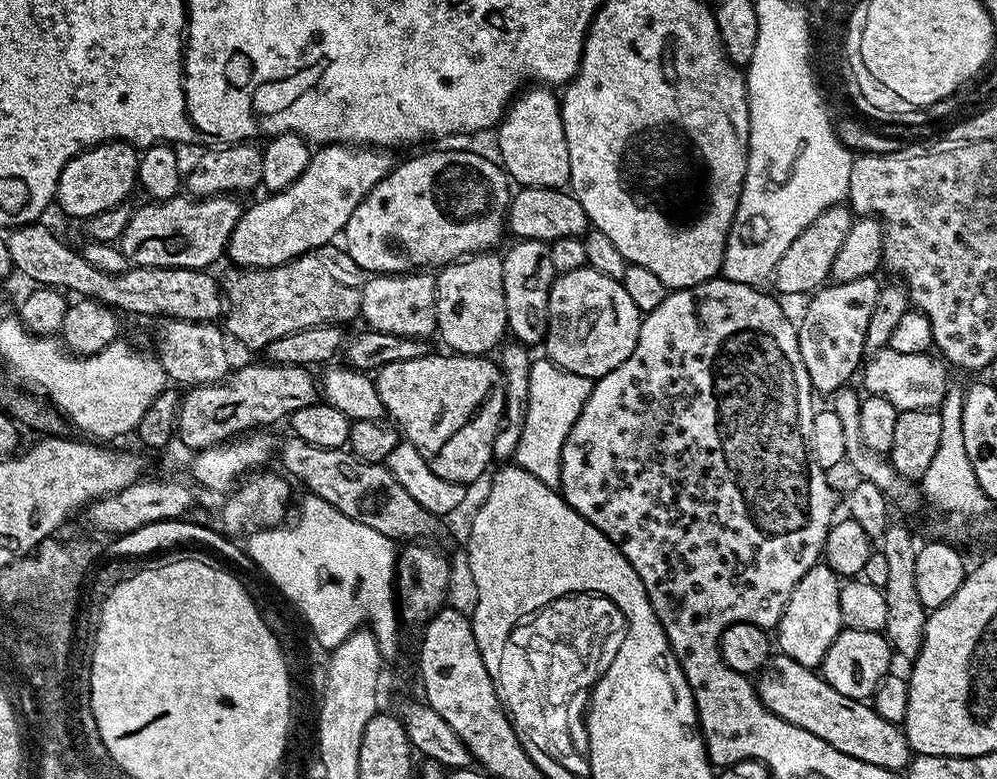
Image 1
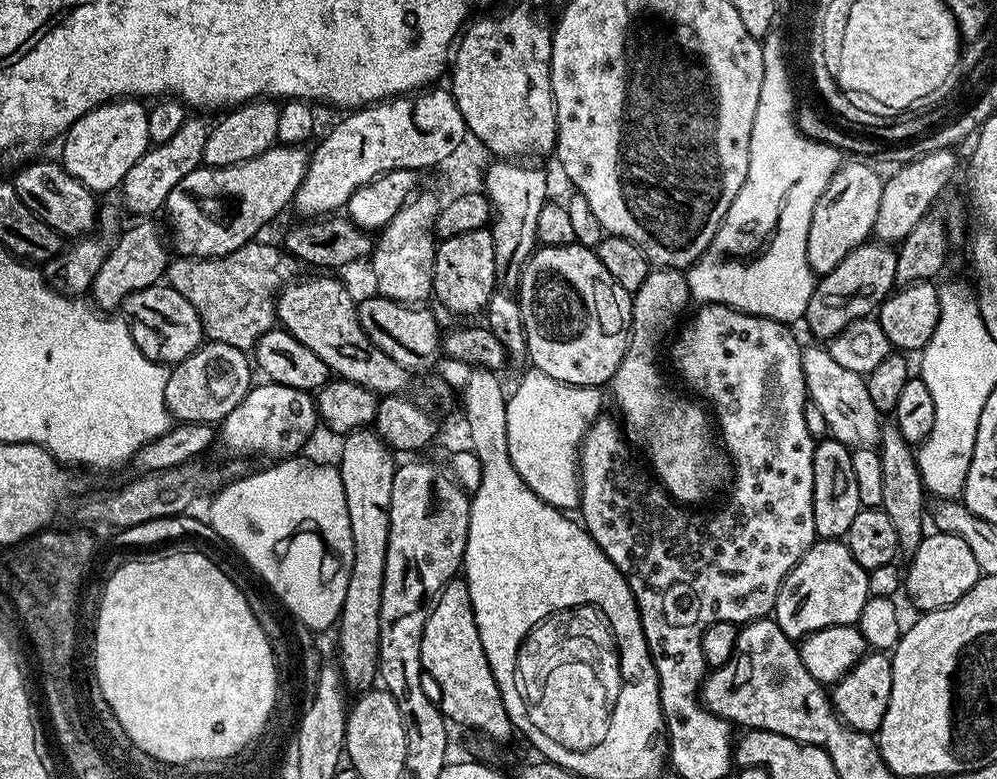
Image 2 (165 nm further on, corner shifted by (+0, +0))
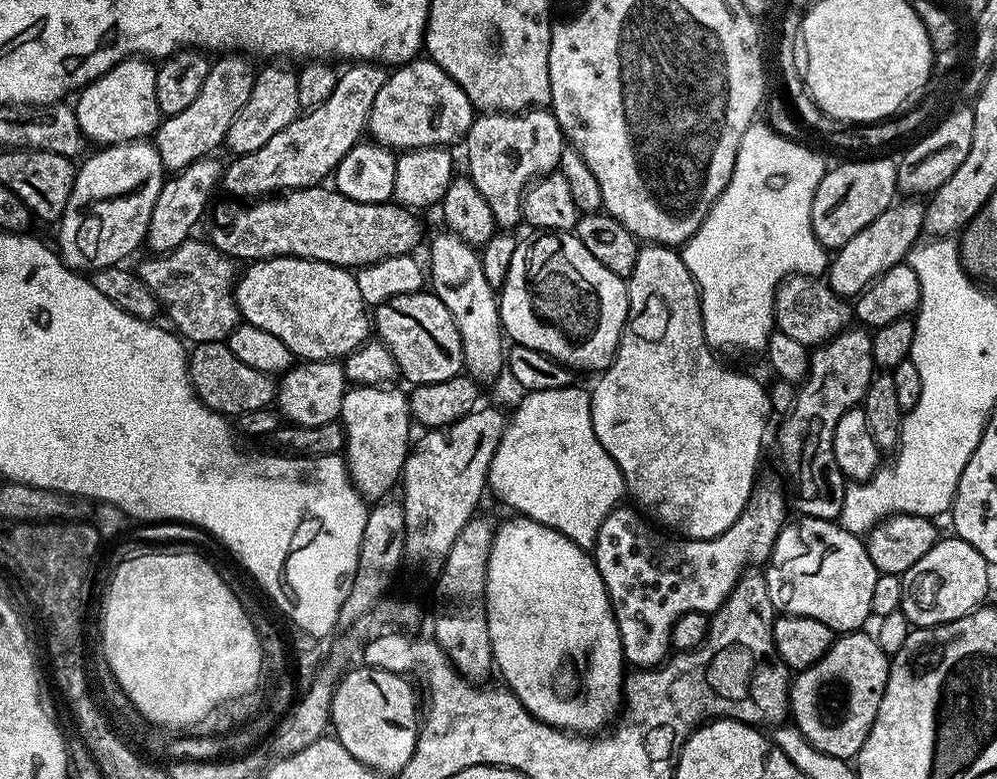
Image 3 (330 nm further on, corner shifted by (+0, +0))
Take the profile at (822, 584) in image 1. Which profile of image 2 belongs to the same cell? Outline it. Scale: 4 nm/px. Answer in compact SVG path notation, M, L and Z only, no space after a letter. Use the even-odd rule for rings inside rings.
M820 538L802 554L778 590L774 619L777 626L796 642L830 626L855 625L868 601L868 573L850 554L840 538Z

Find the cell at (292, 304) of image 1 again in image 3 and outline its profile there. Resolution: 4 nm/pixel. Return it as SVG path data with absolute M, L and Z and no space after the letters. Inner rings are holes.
M196 239L184 240L173 252L156 254L151 257L153 260L142 261L140 268L138 267L138 274L142 282L146 282L146 286L155 294L162 312L172 319L171 327L185 341L193 345L224 342L242 320L234 291L238 279L238 264L225 252L218 251L207 239Z

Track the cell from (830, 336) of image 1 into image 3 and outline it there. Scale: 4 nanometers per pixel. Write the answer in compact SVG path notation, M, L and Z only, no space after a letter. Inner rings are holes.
M916 198L902 200L893 202L882 214L878 214L866 230L858 230L846 246L835 249L826 269L826 283L836 291L836 295L855 298L882 273L890 270L890 266L905 263L908 253L916 247L924 232L924 204Z

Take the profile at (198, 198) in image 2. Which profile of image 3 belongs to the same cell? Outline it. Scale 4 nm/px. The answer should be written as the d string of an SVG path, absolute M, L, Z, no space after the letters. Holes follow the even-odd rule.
M356 62L345 68L348 69L337 75L334 94L330 94L330 98L326 98L322 106L297 116L294 122L290 122L290 126L286 126L286 130L278 130L278 134L274 134L274 138L270 138L270 142L266 142L262 150L254 150L245 156L236 156L233 164L223 169L222 188L232 196L264 198L269 194L283 194L297 188L311 188L327 181L324 179L327 176L329 179L335 173L338 162L342 162L342 158L350 154L354 145L361 143L363 136L360 135L365 135L374 98L378 98L378 90L382 90L389 77L389 73L376 62Z

